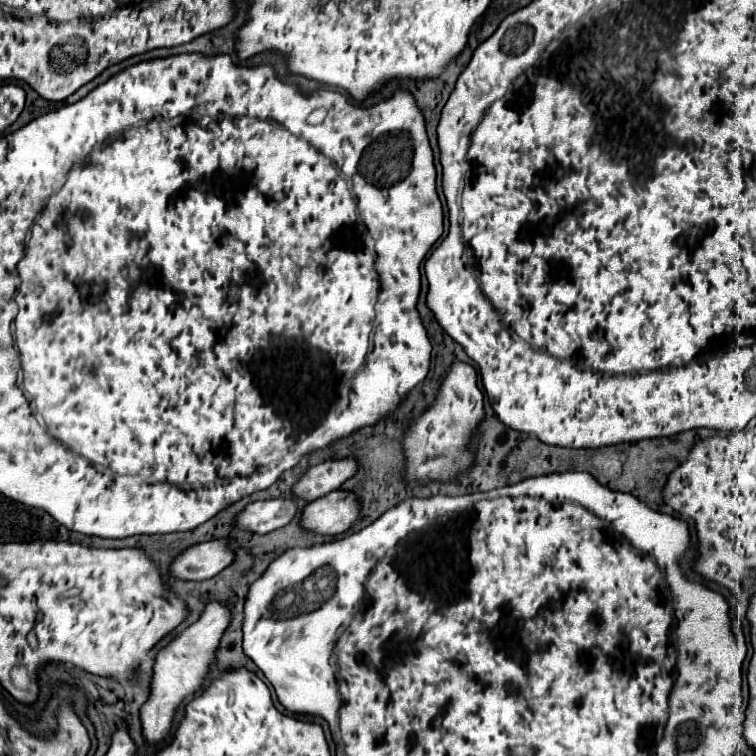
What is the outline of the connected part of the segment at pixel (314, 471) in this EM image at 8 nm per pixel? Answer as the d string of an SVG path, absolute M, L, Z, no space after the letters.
M354 458L332 460L332 462L322 462L318 466L312 466L306 470L302 478L296 480L296 484L292 486L292 494L306 502L322 498L328 492L338 490L340 484L356 472L356 468L358 466Z

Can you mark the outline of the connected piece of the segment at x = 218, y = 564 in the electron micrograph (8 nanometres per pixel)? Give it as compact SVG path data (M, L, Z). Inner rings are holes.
M230 540L200 542L180 552L170 564L170 576L180 580L210 580L234 560Z

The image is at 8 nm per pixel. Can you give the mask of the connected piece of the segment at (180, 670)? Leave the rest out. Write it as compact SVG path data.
M212 602L212 604L206 606L202 616L192 626L182 630L166 648L162 648L158 652L158 658L156 658L156 664L154 664L152 694L140 710L142 734L148 742L160 742L168 734L176 706L186 696L194 694L202 686L202 680L208 672L208 666L214 660L214 652L218 648L218 642L220 642L220 638L226 630L228 622L230 622L228 608L220 602Z

